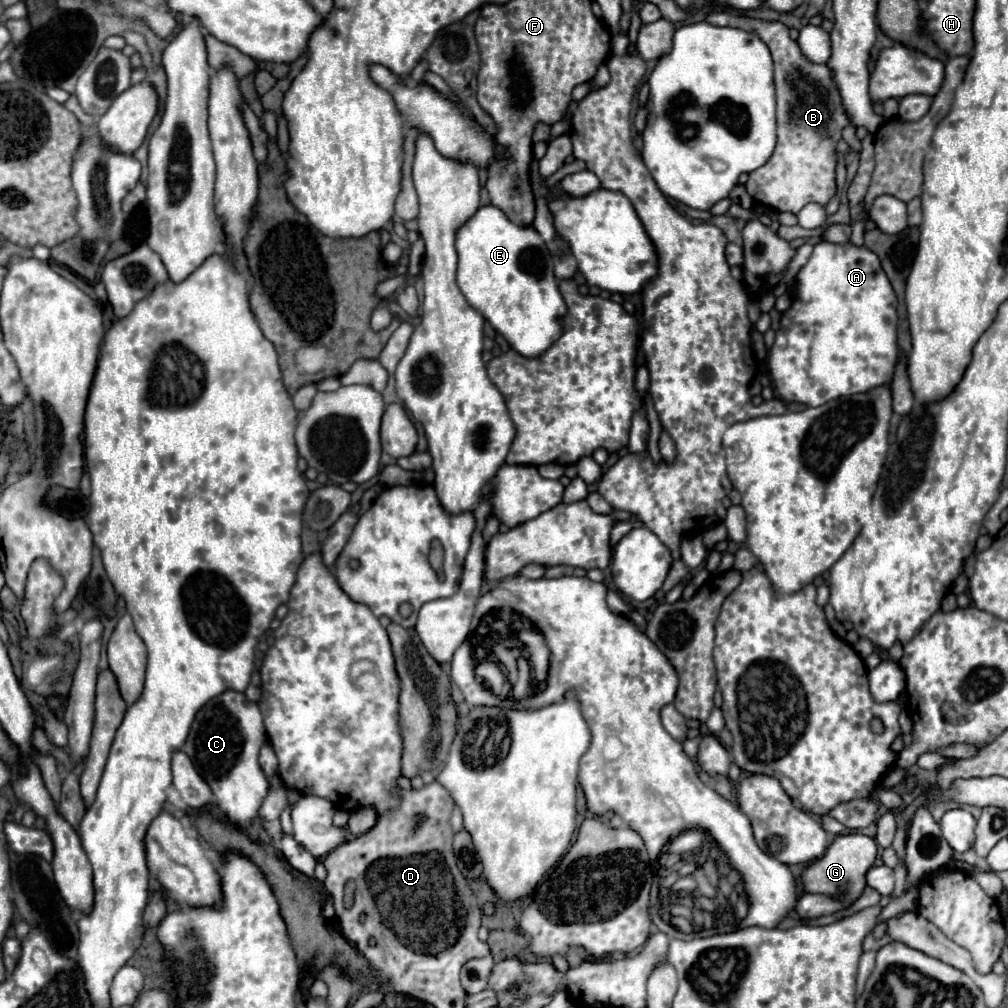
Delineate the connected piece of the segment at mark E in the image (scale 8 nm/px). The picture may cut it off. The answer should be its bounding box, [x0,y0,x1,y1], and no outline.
[456,204,566,358]

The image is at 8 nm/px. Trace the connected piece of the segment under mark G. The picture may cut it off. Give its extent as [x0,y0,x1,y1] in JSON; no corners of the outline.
[800,832,878,908]

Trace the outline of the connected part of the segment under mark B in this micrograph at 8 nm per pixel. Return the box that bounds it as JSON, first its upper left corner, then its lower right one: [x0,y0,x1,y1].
[706,10,850,214]

